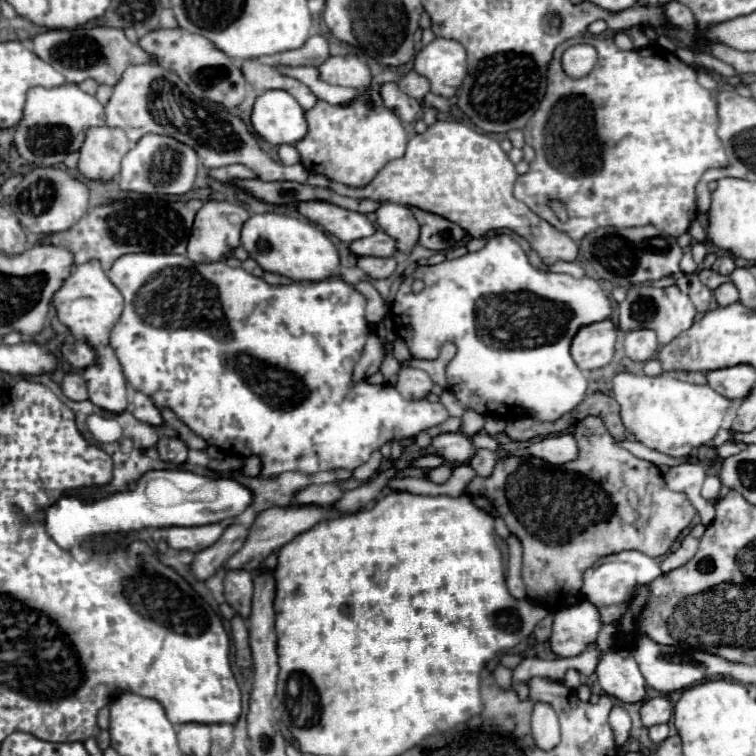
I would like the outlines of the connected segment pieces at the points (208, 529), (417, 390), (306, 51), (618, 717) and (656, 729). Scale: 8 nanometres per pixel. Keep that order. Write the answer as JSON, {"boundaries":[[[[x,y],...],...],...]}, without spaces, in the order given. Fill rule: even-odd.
{"boundaries":[[[[219,523],[201,525],[201,527],[169,527],[167,529],[167,543],[173,549],[189,549],[189,551],[201,551],[209,545],[213,545],[223,533],[223,527]]],[[[403,365],[399,371],[399,381],[395,385],[395,389],[405,397],[405,399],[427,399],[427,395],[431,393],[433,381],[429,379],[429,375],[421,369],[413,369]]],[[[313,35],[305,41],[301,49],[285,51],[279,55],[279,65],[291,67],[319,67],[329,59],[329,45],[323,35]]],[[[615,705],[609,713],[609,723],[613,727],[613,735],[615,735],[615,743],[617,745],[625,745],[629,739],[629,731],[632,728],[630,716],[623,707]]],[[[667,723],[649,727],[649,737],[651,737],[651,741],[653,741],[653,743],[661,743],[661,741],[665,741],[665,737],[667,737],[667,735],[669,735],[669,725],[667,725]]]]}

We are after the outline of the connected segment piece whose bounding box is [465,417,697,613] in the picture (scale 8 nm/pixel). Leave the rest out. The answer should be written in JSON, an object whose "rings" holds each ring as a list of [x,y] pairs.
{"rings":[[[585,417],[575,423],[573,437],[579,447],[575,461],[565,465],[549,465],[535,457],[507,455],[495,463],[489,477],[469,481],[465,493],[473,505],[493,517],[501,517],[509,531],[523,545],[523,583],[531,603],[543,605],[549,611],[579,603],[581,573],[597,559],[627,549],[641,551],[649,557],[663,557],[675,543],[677,535],[697,515],[685,493],[675,493],[665,485],[661,471],[643,459],[637,459],[627,449],[619,447],[599,417]]]}

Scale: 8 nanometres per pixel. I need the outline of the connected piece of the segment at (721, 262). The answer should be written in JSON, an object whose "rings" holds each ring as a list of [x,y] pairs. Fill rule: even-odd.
{"rings":[[[719,257],[713,265],[713,271],[717,271],[719,275],[731,275],[735,269],[735,263],[733,263],[733,257]]]}

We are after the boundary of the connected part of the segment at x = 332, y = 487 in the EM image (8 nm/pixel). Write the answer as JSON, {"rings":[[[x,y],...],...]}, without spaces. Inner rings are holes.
{"rings":[[[325,483],[325,485],[309,485],[303,491],[297,493],[299,505],[335,505],[343,497],[343,489],[337,483]]]}

